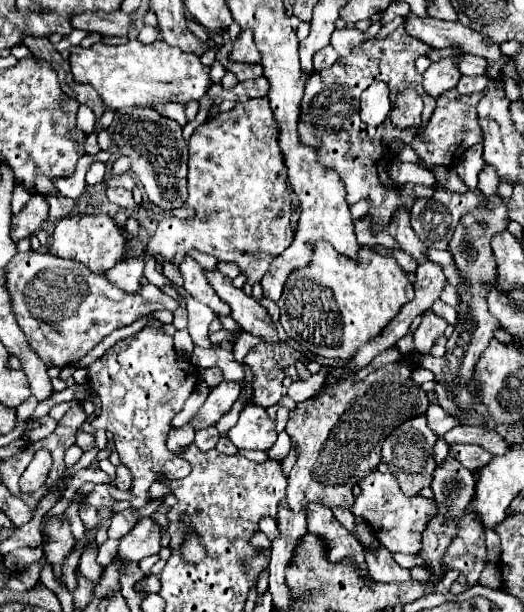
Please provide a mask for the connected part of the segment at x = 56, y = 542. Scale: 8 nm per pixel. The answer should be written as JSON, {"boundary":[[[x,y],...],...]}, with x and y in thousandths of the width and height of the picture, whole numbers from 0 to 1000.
{"boundary":[[[109,843],[82,859],[82,869],[94,876],[94,889],[97,889],[97,895],[82,895],[86,912],[101,918],[101,935],[109,944],[116,944],[120,915],[132,905],[132,899],[143,892],[143,879],[132,866],[132,853],[124,843]]]}

